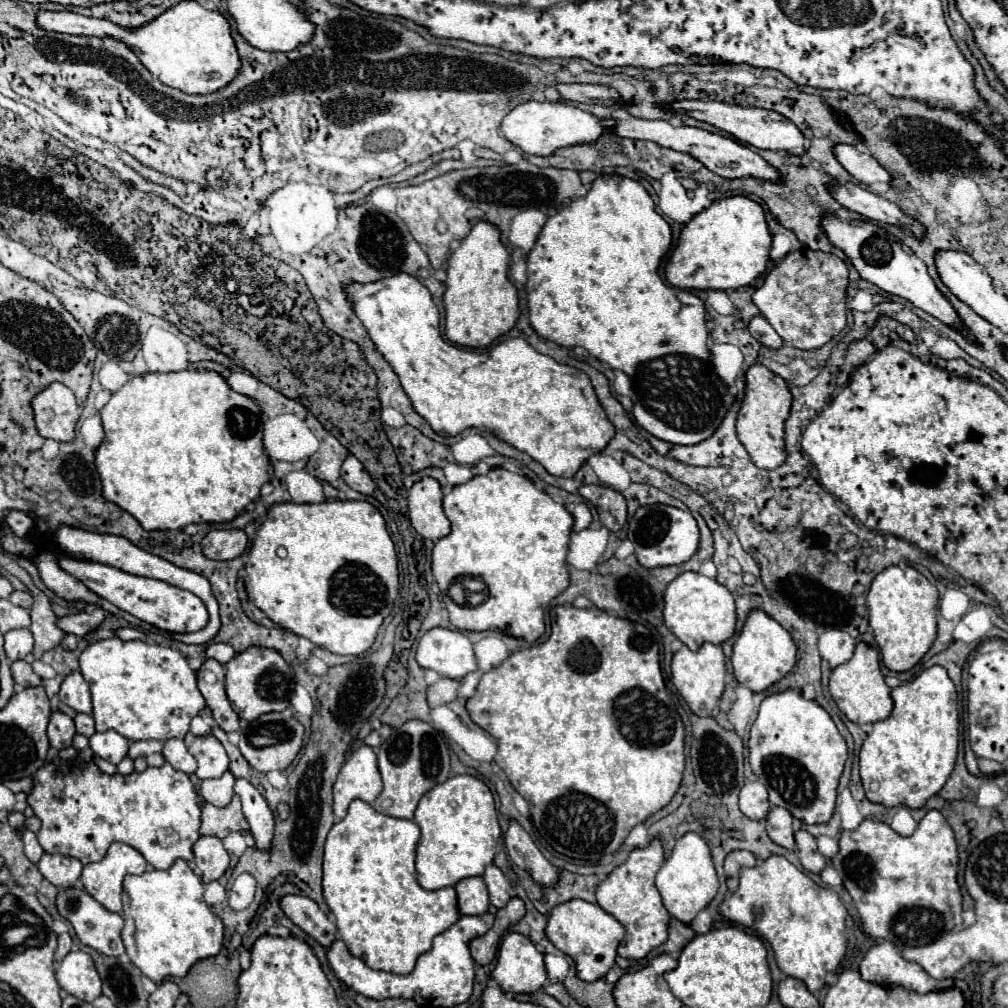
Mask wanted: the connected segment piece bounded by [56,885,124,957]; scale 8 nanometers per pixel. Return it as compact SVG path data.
M74 885L74 887L68 887L68 889L60 889L58 895L56 895L56 909L58 909L60 917L64 917L72 923L78 939L84 945L88 945L88 947L92 947L92 949L96 949L104 955L112 955L112 957L124 955L124 945L122 945L122 939L120 939L124 919L118 913L112 913L106 907L102 907L84 887Z

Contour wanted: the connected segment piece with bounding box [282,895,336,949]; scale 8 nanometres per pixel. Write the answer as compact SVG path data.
M286 895L282 899L284 913L312 939L316 939L324 949L328 949L336 939L336 925L320 911L320 907L302 895Z

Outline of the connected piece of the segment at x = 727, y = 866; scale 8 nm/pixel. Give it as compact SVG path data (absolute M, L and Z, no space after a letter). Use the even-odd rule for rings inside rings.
M732 851L726 861L724 861L724 871L726 871L726 885L728 891L734 893L738 887L738 877L740 877L740 869L746 865L756 865L756 857L750 851Z

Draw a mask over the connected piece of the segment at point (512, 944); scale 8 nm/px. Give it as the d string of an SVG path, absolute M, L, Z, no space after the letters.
M506 933L492 979L506 993L534 993L546 981L546 967L542 953L534 943L520 933Z

